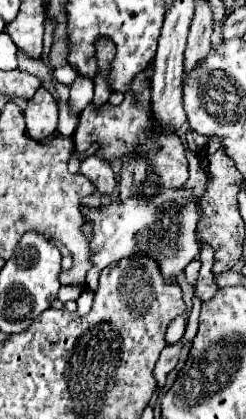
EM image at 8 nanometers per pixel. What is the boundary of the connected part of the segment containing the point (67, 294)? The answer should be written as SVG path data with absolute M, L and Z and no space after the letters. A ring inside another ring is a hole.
M60 286L60 290L58 290L58 300L62 300L62 302L68 302L68 300L78 300L78 296L82 294L82 286Z

